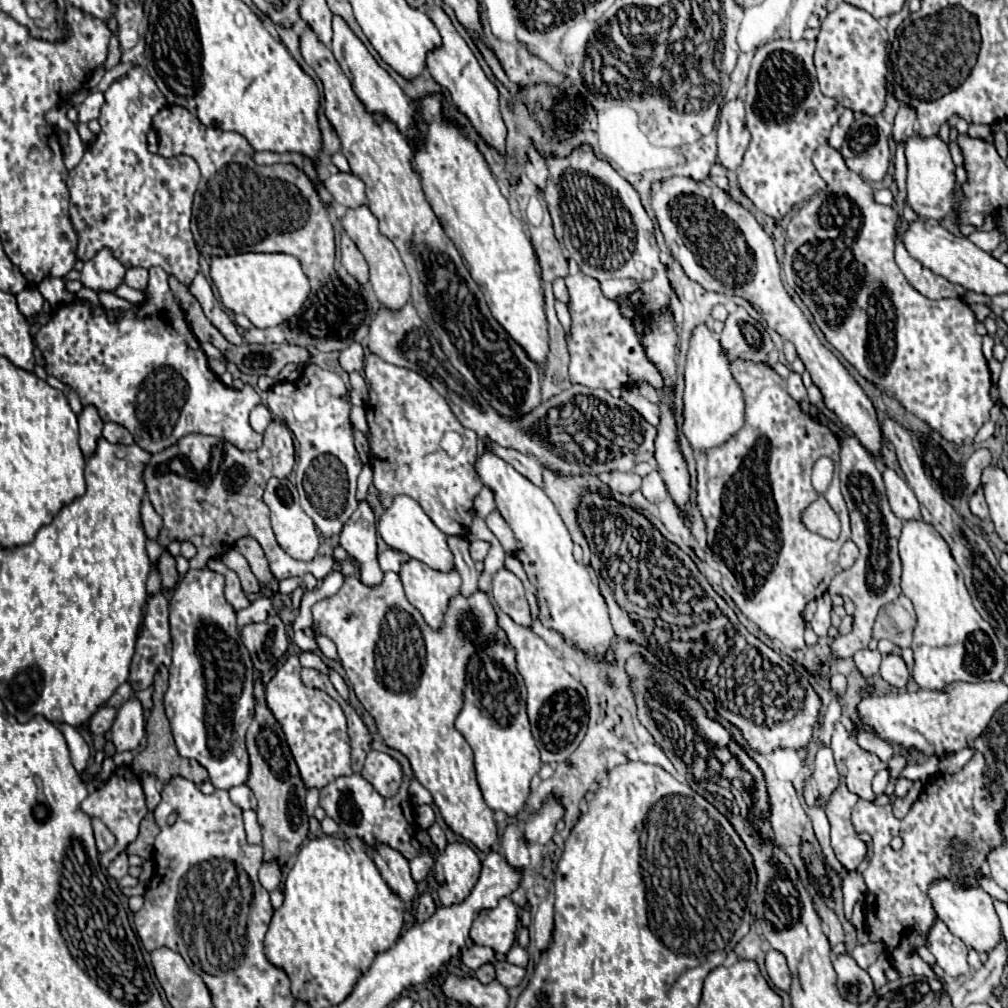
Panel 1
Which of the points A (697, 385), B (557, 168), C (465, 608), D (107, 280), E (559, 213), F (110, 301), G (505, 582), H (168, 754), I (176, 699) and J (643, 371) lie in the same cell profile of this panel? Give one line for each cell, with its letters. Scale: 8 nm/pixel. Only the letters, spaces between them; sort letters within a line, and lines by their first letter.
A
B E
C
D
F
G
H
I
J

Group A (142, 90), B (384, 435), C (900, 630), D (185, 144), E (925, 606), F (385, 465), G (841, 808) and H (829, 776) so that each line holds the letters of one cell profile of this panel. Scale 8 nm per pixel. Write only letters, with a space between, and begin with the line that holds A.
A
B F
C
D
E
G
H

